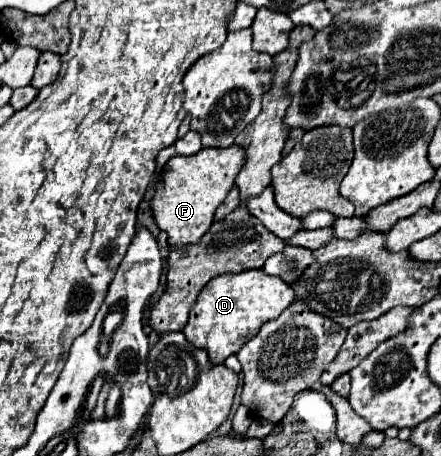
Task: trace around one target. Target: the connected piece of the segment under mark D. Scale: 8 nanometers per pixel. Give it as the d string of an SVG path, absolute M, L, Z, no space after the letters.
M250 269L242 273L226 273L212 279L204 291L198 295L190 311L188 325L182 329L186 339L194 347L208 349L212 363L224 363L234 355L250 337L258 335L262 323L276 319L286 307L294 303L294 289L278 277L266 275L262 269Z

